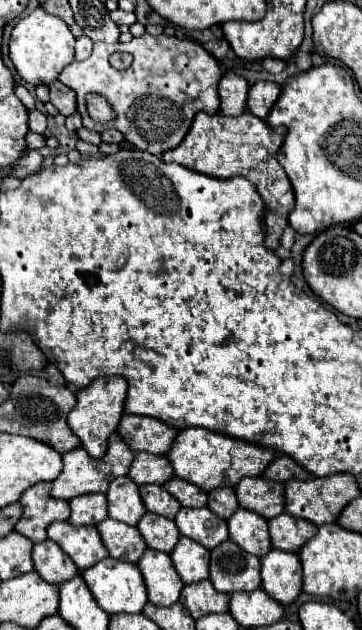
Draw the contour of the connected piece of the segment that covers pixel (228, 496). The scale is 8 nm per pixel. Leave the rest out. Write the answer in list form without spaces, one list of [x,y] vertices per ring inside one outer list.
[[[222,486],[222,488],[214,488],[208,492],[208,508],[228,520],[236,510],[238,510],[238,500],[236,500],[236,494],[234,494],[234,488],[230,486]]]

